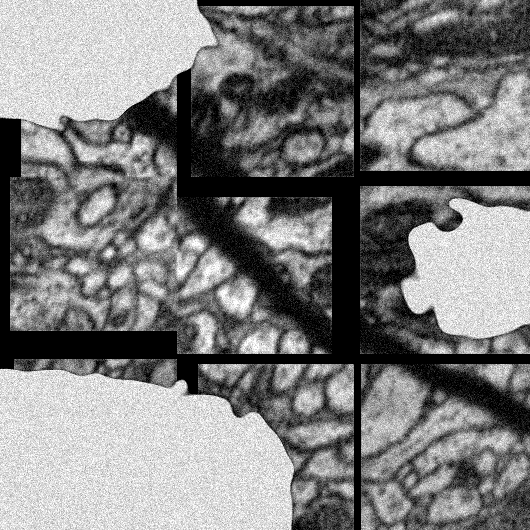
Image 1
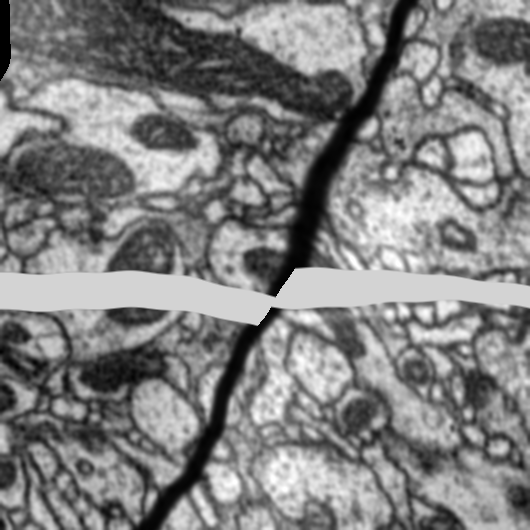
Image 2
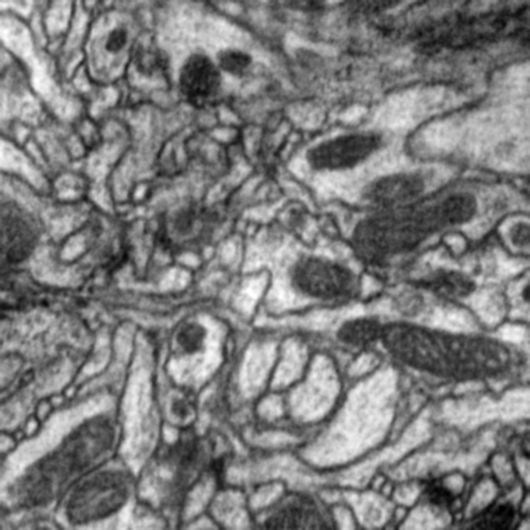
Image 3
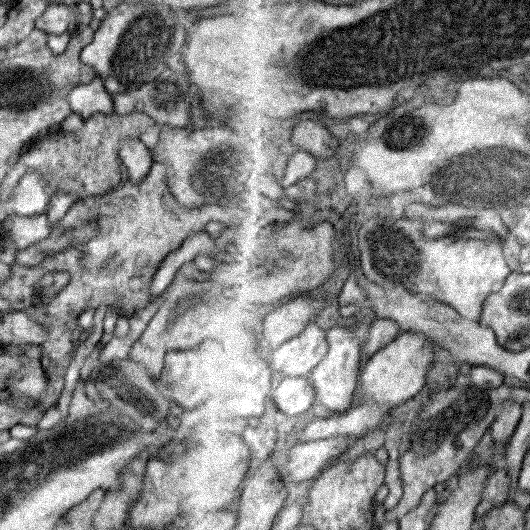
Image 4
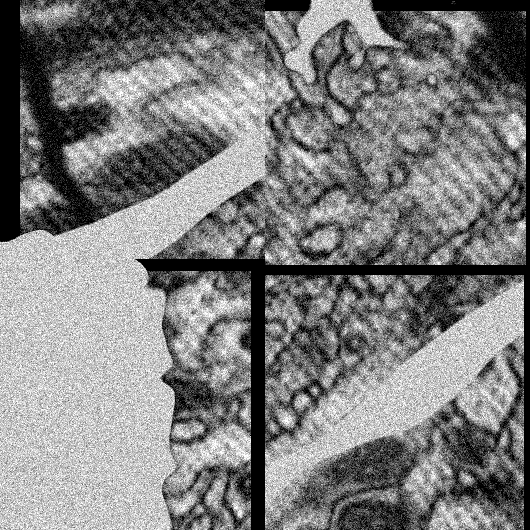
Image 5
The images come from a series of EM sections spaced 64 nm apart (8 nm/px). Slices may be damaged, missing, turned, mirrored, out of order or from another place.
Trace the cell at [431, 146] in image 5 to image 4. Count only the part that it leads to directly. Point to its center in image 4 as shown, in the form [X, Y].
[132, 151]

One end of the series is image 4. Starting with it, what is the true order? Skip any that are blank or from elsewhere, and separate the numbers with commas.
4, 2, 5, 1, 3

